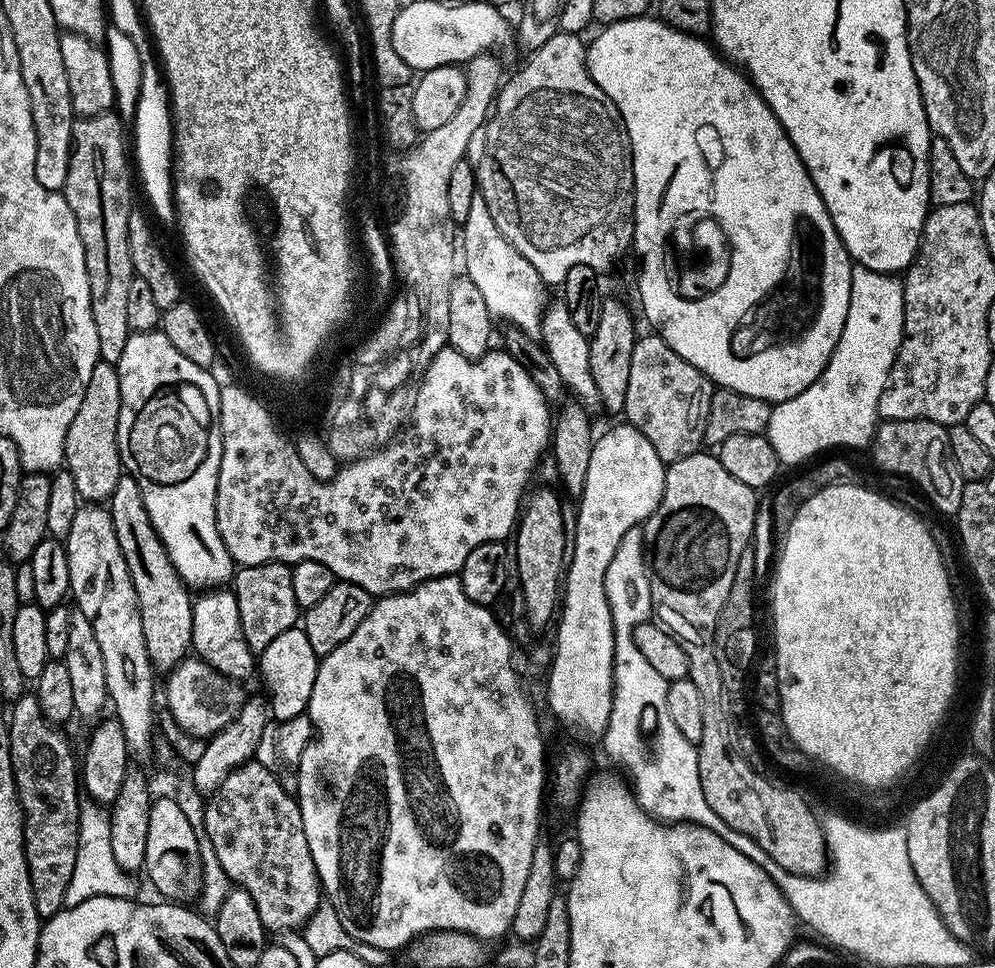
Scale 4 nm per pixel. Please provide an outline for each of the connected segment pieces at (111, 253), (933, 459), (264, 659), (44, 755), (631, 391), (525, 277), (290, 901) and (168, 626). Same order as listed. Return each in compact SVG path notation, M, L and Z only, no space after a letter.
M112 110L83 117L73 123L72 157L63 191L78 222L82 250L86 254L90 306L94 314L94 330L98 330L100 359L114 365L122 358L122 350L126 350L130 335L126 305L134 275L128 245L128 219L134 211L134 172L130 167L129 153L128 156L124 153L123 127L120 116Z
M885 420L877 423L876 434L872 438L870 453L872 460L884 472L893 472L896 476L905 476L913 480L922 491L928 495L928 500L940 512L945 512L948 518L955 517L962 502L962 490L965 480L957 476L948 455L948 428L929 420Z
M300 626L284 631L270 642L266 650L259 653L258 672L261 672L267 685L269 713L275 721L289 721L290 718L303 715L307 711L318 664L319 657L314 654L310 640Z
M25 694L18 699L11 701L12 717L6 720L8 726L8 753L12 763L12 773L16 779L16 793L20 799L20 808L24 812L24 857L26 866L30 874L30 886L34 894L34 910L42 918L47 918L58 914L64 907L66 898L66 886L70 886L70 878L74 875L74 862L78 862L78 830L80 829L80 805L82 803L82 784L78 771L78 756L72 753L72 744L63 736L61 729L57 725L49 722L42 714L42 706L38 702L35 694Z
M659 334L651 335L641 335L634 346L634 354L630 354L630 382L626 385L626 402L622 416L627 423L633 424L642 434L646 434L650 446L658 450L658 458L662 458L665 465L670 465L675 460L701 451L706 430L706 414L710 414L710 398L714 385L697 368L690 366L686 358L679 356Z
M477 194L470 205L470 214L462 226L462 268L482 290L486 310L497 321L509 320L516 328L521 328L528 336L535 337L540 331L540 319L544 317L546 285L540 279L538 270L522 258L522 254L504 237L502 230L494 222L483 198Z
M249 762L243 764L241 768L235 768L207 797L208 805L204 808L204 828L202 824L203 835L210 838L210 846L214 846L214 854L218 854L218 862L222 862L222 870L226 870L229 881L231 881L235 887L244 888L246 894L250 894L250 898L254 898L254 906L258 906L258 918L262 918L265 928L272 934L303 929L311 916L315 914L316 908L322 903L320 879L316 873L314 858L310 854L310 846L306 842L306 830L302 826L302 814L300 813L299 803L289 789L287 792L287 790L280 785L280 780L275 776L276 774L273 769L255 762Z
M121 474L118 478L118 486L114 486L110 497L110 511L114 534L118 534L118 546L122 546L122 558L126 558L126 566L134 582L134 594L142 614L142 634L146 634L150 662L153 669L171 670L189 655L192 646L193 597L190 589L174 570L170 554L166 554L166 546L162 546L162 538L158 538L150 522L150 514L146 514L142 490L132 476Z

